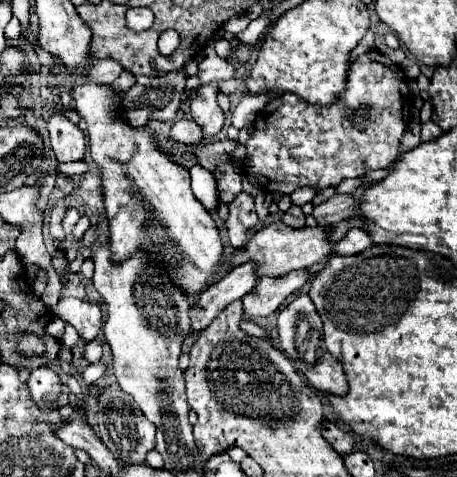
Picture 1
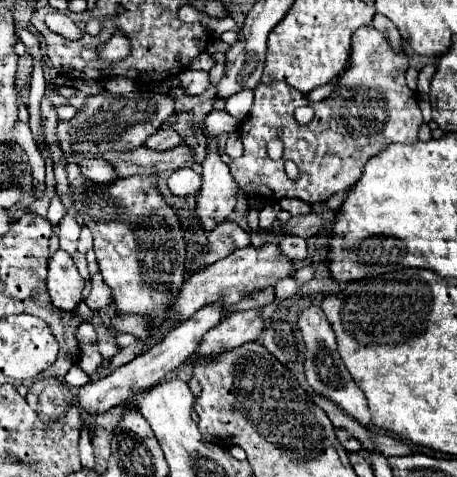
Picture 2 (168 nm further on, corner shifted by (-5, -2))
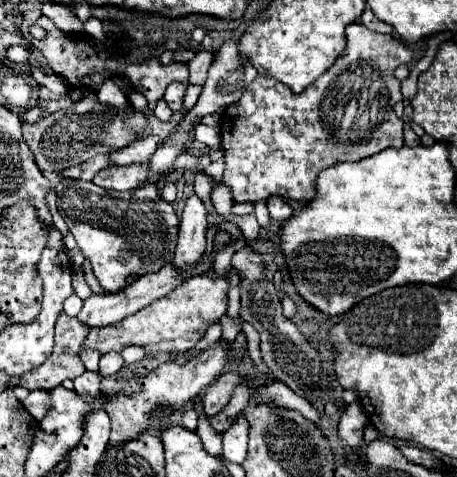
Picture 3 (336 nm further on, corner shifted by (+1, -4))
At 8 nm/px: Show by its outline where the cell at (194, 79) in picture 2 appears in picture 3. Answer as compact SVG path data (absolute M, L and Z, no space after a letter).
M170 84L170 86L166 88L164 100L166 100L166 104L170 106L172 112L180 112L180 110L182 110L184 92L186 92L186 86L184 86L184 84Z

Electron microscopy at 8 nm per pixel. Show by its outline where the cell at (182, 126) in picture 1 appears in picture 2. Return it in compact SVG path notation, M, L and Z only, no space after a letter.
M160 128L160 130L156 130L156 134L152 134L146 140L146 146L154 148L154 150L170 150L174 146L180 146L182 142L184 142L184 136L180 136L176 130Z

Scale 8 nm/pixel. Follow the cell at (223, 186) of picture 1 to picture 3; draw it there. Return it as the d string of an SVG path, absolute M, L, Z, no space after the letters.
M194 194L186 200L184 212L180 216L178 246L174 252L176 268L192 268L198 264L206 250L206 208L202 200Z

